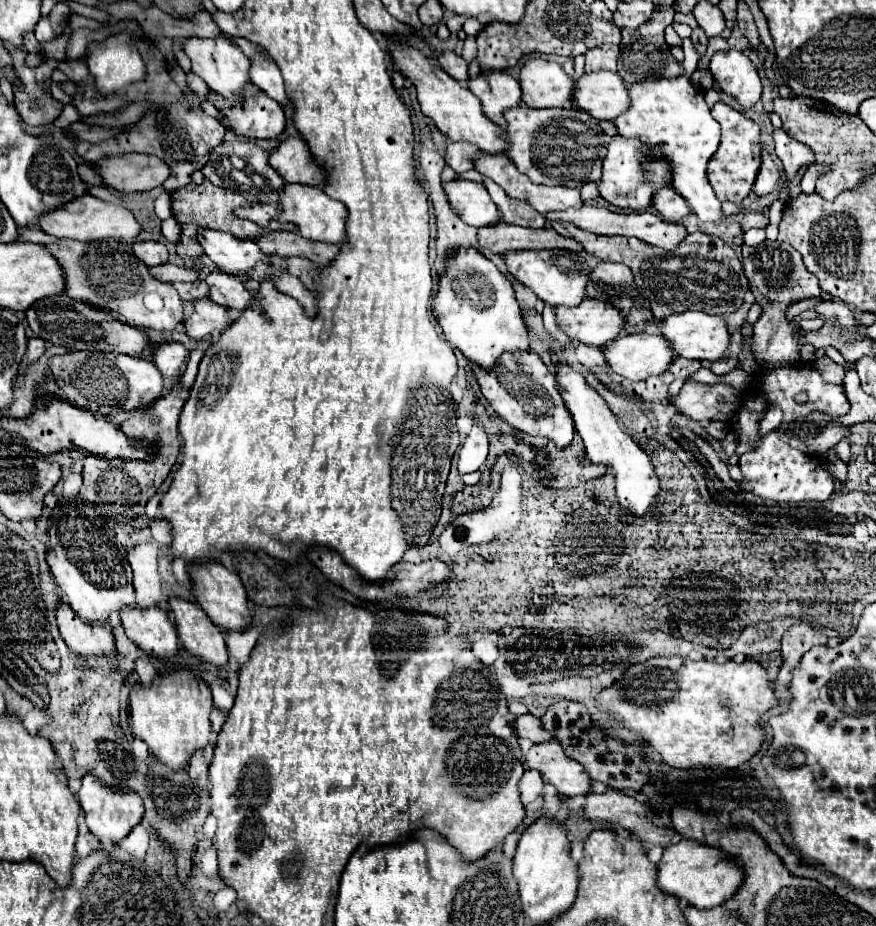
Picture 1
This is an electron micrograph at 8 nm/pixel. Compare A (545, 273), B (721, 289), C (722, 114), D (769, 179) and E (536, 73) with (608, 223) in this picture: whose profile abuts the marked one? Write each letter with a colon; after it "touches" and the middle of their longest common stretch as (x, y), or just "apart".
A: apart
B: touches (619, 236)
C: apart
D: apart
E: apart

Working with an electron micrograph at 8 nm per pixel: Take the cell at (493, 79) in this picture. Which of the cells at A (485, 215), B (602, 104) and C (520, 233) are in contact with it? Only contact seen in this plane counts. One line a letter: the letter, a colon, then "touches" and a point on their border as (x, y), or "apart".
A: apart
B: apart
C: apart

